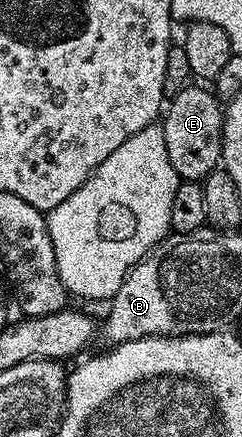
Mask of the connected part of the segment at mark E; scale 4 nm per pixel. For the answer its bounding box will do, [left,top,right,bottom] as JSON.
[161,85,224,183]

